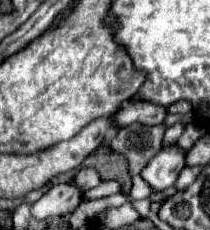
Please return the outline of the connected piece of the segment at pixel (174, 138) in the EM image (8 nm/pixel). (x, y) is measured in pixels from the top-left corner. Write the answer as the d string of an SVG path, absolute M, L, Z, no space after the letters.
M177 123L171 127L168 127L164 133L162 147L175 144L183 133L186 125Z

